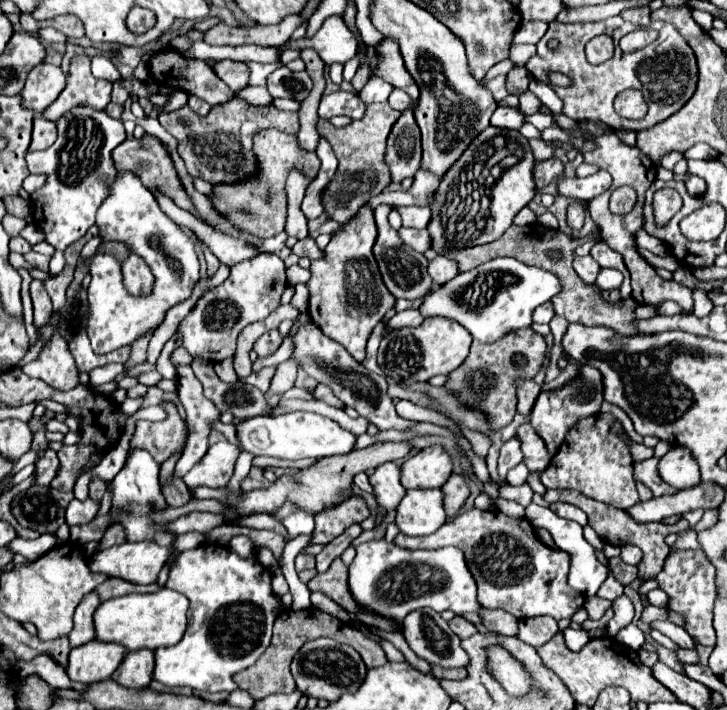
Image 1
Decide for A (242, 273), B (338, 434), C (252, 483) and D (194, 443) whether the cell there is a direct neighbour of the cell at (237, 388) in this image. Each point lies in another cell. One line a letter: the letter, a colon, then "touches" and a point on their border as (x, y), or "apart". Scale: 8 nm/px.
A: touches (204, 358)
B: touches (256, 415)
C: apart
D: touches (202, 390)

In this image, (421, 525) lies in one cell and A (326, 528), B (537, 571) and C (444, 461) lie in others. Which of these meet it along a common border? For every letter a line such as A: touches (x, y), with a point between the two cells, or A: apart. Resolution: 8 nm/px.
A: apart
B: touches (423, 535)
C: touches (424, 489)

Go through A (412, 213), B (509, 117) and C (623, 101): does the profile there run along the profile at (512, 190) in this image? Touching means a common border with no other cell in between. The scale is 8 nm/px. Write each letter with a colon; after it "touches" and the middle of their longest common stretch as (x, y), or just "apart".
A: touches (430, 216)
B: touches (504, 127)
C: apart

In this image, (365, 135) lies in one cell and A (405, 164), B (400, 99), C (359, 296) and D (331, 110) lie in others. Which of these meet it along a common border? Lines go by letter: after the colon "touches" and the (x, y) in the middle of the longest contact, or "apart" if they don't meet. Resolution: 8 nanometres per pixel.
A: touches (385, 147)
B: touches (392, 107)
C: touches (355, 214)
D: touches (361, 116)

